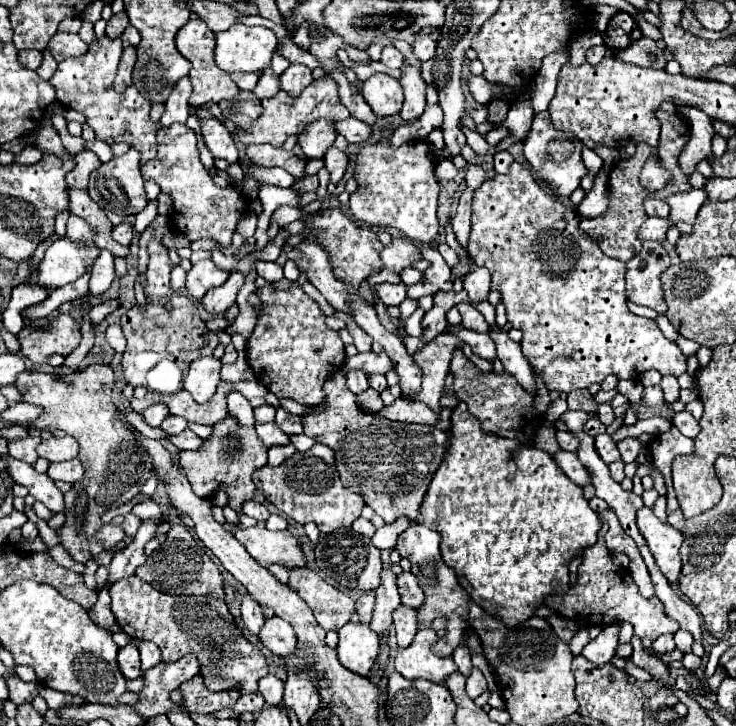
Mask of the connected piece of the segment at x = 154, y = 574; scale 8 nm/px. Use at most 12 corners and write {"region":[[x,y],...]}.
{"region":[[184,524],[136,568],[160,592],[224,598],[206,546]]}

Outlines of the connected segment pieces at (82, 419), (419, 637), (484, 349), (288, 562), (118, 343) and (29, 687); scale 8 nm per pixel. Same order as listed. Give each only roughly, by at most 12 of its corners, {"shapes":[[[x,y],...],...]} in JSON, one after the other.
{"shapes":[[[110,364],[18,374],[30,426],[80,444],[56,530],[86,564],[102,514],[152,474],[116,414]],[[418,630],[396,654],[404,678],[444,682],[456,664],[434,654],[434,630]],[[452,328],[476,356],[496,360],[496,346],[488,334]],[[264,526],[224,528],[244,544],[260,566],[306,564],[290,530]],[[110,324],[106,340],[114,352],[126,350],[126,338],[120,324]],[[16,672],[6,678],[14,704],[30,702],[38,682],[24,682]]]}

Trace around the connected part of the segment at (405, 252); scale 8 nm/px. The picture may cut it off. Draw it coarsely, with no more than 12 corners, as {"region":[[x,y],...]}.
{"region":[[394,238],[382,250],[384,270],[400,274],[422,256],[412,242]]}

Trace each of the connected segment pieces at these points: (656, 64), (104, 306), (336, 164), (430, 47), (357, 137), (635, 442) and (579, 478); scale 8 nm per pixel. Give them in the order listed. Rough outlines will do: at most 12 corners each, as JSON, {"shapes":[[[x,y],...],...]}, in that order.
{"shapes":[[[640,38],[616,54],[622,62],[664,68],[666,56],[652,38]],[[108,300],[96,304],[88,312],[94,324],[100,324],[114,306],[120,306],[118,300]],[[336,146],[324,156],[330,182],[338,184],[348,166],[348,156]],[[420,36],[412,44],[420,62],[434,58],[434,42],[430,36]],[[352,116],[332,122],[336,134],[354,144],[368,140],[372,128]],[[624,438],[618,450],[624,462],[636,462],[644,444],[638,438]],[[574,452],[552,454],[570,480],[584,486],[588,472]]]}

